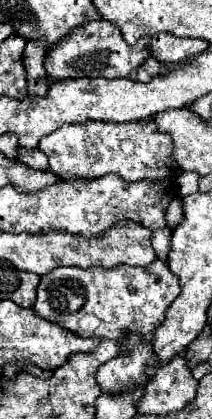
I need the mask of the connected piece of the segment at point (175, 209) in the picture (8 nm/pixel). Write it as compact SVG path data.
M174 198L168 206L168 212L166 212L166 220L168 220L168 226L174 228L178 222L184 220L184 214L182 214L182 202L180 198Z

